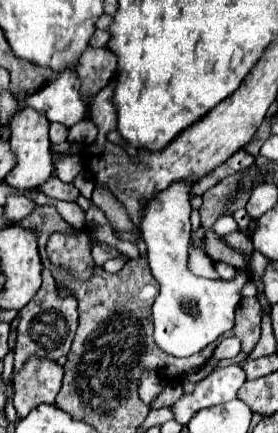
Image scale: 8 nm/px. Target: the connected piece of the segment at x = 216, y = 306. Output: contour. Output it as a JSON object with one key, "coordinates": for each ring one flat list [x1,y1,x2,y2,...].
{"coordinates":[[184,182,172,184,168,190,160,192,142,214,142,238,146,242,146,258,152,270,152,276,160,284,160,294,154,302,152,314,154,314,154,338,156,344,170,356,192,356,200,350,204,350,208,344,218,340,222,334,234,328,234,310,240,302,240,290,248,282,248,272,238,270,234,280,208,280,200,278,190,272,188,268,188,256,190,256,190,198,188,198,190,186]]}

